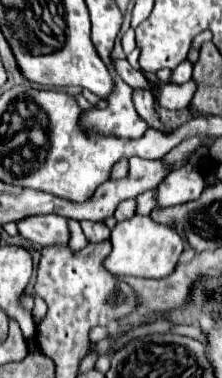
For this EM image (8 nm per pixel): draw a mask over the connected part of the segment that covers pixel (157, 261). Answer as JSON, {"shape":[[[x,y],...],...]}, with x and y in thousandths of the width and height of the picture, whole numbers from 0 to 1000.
{"shape":[[[595,571],[505,608],[505,667],[468,683],[468,709],[495,725],[631,730],[631,735],[739,735],[775,725],[802,683],[829,661],[829,635],[793,608],[685,587],[667,571]]]}

